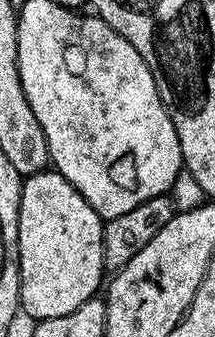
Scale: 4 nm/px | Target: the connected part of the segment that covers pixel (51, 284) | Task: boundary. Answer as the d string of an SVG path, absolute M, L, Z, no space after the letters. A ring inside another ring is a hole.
M38 172L26 177L22 186L23 192L19 196L19 303L22 311L32 316L32 321L61 318L61 314L69 314L86 300L92 299L98 293L95 291L99 283L100 288L104 283L104 221L60 172Z

